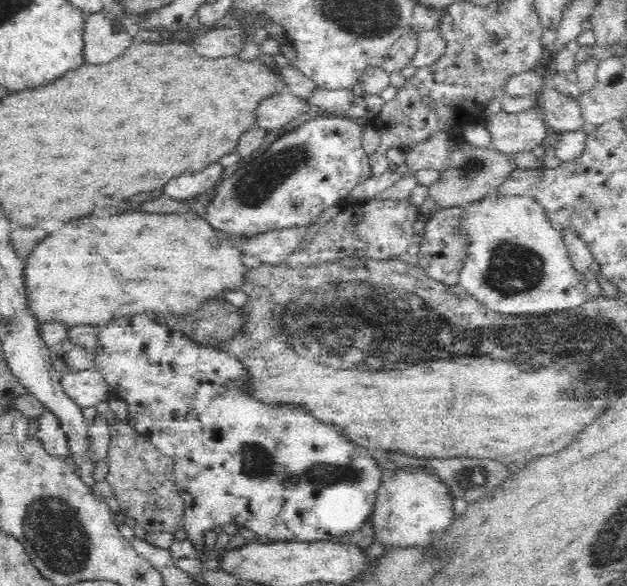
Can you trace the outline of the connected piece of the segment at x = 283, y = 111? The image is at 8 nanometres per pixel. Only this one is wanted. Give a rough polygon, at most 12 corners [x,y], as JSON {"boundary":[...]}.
{"boundary":[[291,93],[257,107],[257,127],[283,129],[311,111],[311,102]]}

